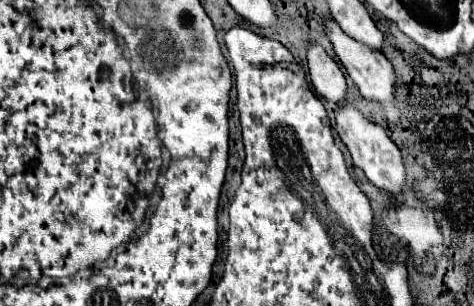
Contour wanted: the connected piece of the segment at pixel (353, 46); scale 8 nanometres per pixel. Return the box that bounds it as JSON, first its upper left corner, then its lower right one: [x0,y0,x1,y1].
[322,19,398,123]

